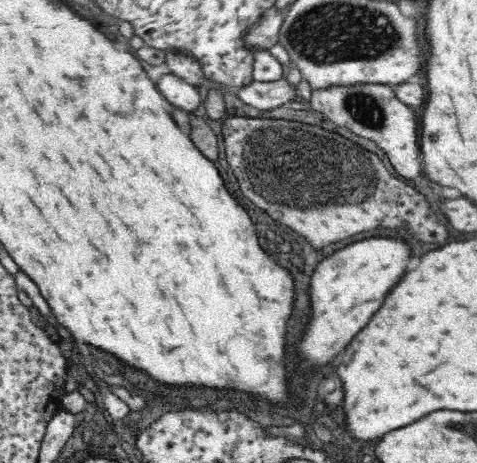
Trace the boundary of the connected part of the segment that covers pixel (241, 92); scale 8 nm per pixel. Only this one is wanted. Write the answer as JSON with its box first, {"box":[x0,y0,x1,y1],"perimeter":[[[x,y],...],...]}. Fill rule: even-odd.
{"box":[235,78,299,111],"perimeter":[[[280,78],[273,82],[259,82],[252,80],[248,85],[235,90],[235,96],[245,103],[260,109],[260,111],[270,111],[280,107],[282,103],[294,101],[299,96],[286,79]]]}

